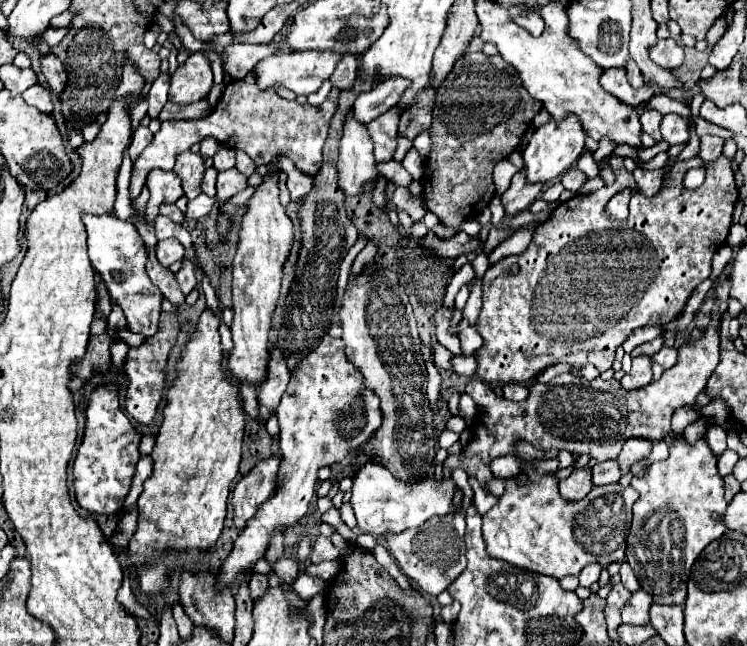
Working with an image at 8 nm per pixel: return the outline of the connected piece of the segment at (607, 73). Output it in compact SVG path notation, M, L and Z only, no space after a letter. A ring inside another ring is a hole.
M613 67L613 69L605 69L601 75L601 85L605 91L609 91L611 95L615 95L617 99L625 101L625 105L637 107L645 101L649 101L653 97L651 91L637 91L629 85L625 69L623 67Z

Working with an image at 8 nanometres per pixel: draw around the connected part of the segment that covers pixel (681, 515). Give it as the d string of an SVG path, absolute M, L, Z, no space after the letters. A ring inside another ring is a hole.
M675 437L675 441L669 443L669 457L665 461L647 465L643 477L633 477L631 487L639 493L639 499L633 505L633 523L627 535L625 559L641 581L641 587L651 593L655 603L683 605L687 597L687 579L691 565L711 541L725 533L725 523L713 517L713 513L721 515L727 509L723 477L717 473L717 457L713 455L705 439L689 443L685 441L685 437Z

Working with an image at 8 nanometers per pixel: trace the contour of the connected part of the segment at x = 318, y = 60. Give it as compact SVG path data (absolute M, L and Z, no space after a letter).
M301 51L301 53L289 53L289 55L271 55L259 61L253 73L257 75L257 85L261 89L285 85L297 95L309 95L309 93L315 93L321 87L321 83L331 77L339 59L341 59L341 53L333 53L333 51Z

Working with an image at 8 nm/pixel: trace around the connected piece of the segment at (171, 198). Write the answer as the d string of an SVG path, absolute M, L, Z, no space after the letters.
M151 169L149 175L147 175L147 187L151 189L151 199L147 201L149 223L153 223L155 217L159 215L159 205L161 203L175 203L175 199L179 195L183 195L181 179L173 171Z

